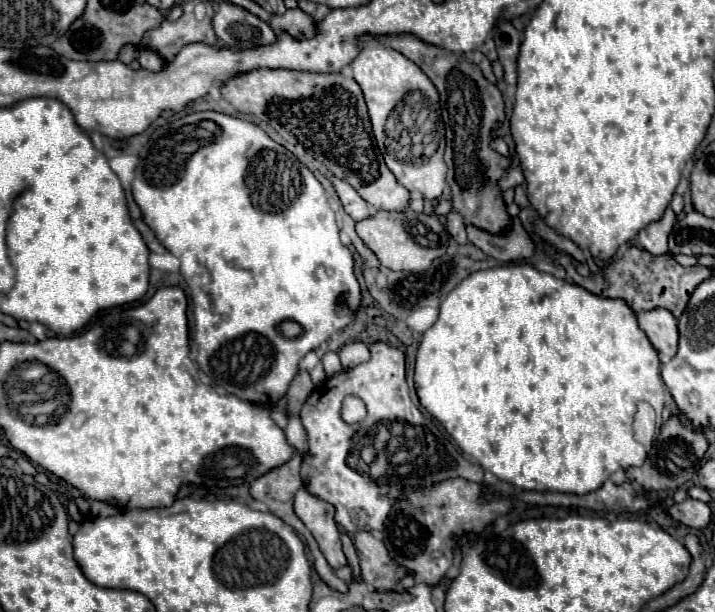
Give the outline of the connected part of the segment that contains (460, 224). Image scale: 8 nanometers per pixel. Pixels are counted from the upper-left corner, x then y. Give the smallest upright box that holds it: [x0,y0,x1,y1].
[447,210,467,244]

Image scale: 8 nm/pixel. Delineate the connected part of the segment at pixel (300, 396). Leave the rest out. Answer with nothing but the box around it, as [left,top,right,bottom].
[287,372,315,414]

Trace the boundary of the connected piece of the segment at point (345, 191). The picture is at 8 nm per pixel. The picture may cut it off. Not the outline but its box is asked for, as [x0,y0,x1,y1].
[333,178,375,222]

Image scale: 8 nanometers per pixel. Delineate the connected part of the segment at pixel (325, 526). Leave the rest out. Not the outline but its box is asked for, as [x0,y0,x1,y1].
[295,488,347,568]

